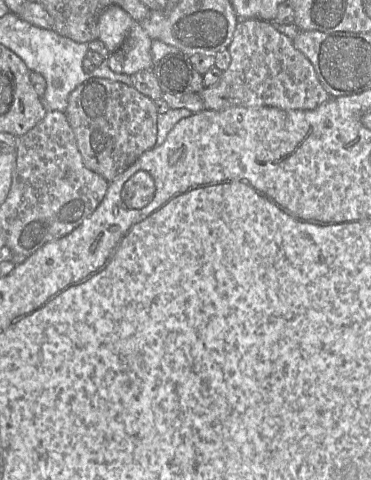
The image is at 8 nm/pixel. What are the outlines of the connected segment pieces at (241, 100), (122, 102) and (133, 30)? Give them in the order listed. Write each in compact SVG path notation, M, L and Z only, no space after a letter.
M239 19L227 49L231 56L229 67L216 85L199 92L207 110L232 106L313 110L330 99L313 65L295 48L291 39L276 30L273 22Z
M91 77L70 93L65 114L76 137L77 147L85 166L108 182L115 180L145 151L156 146L158 112L154 101L132 85L106 78Z
M134 21L123 44L110 53L106 64L115 73L129 76L141 71L152 70L152 39L139 22Z

